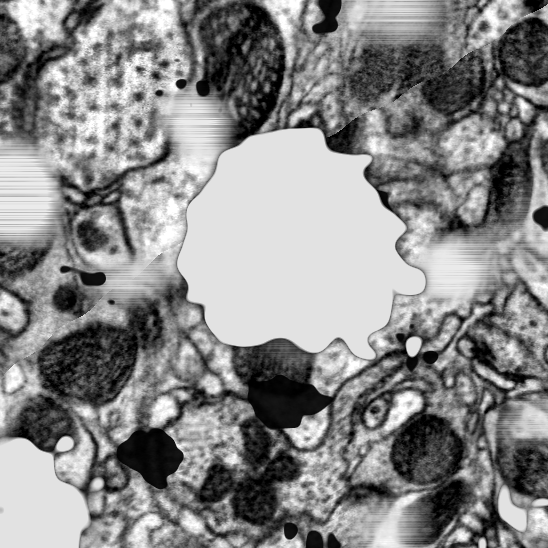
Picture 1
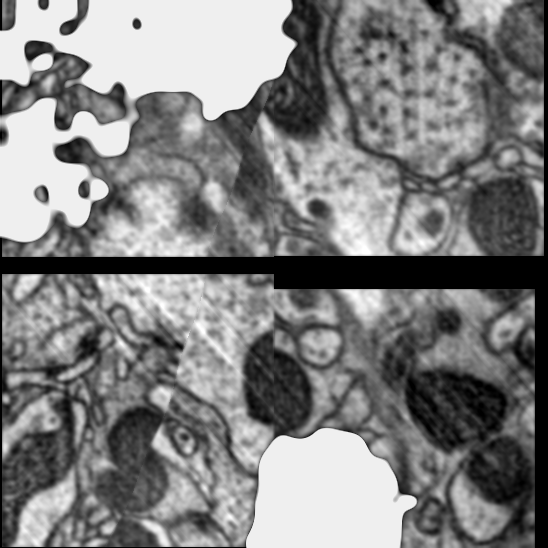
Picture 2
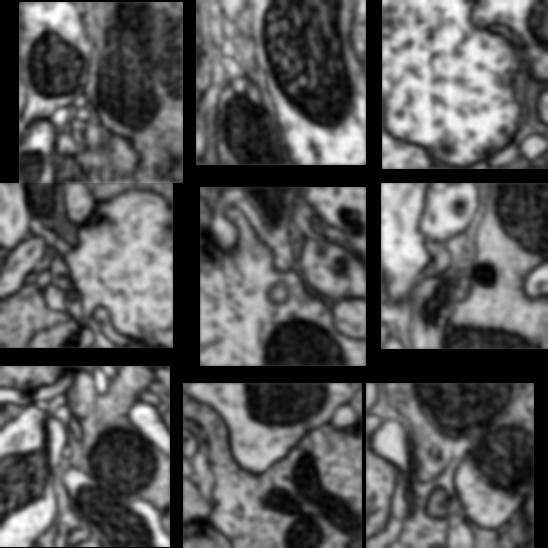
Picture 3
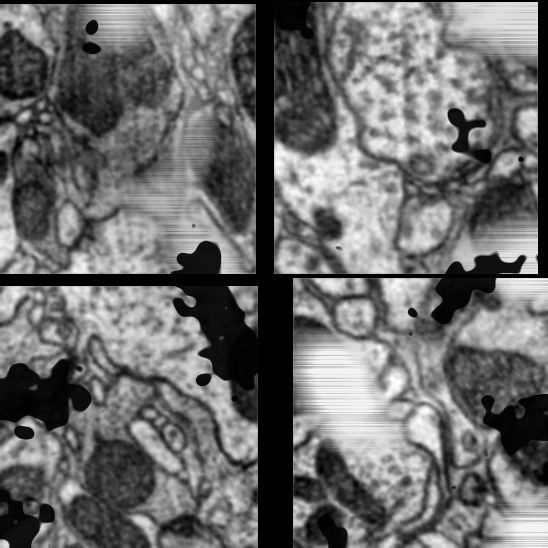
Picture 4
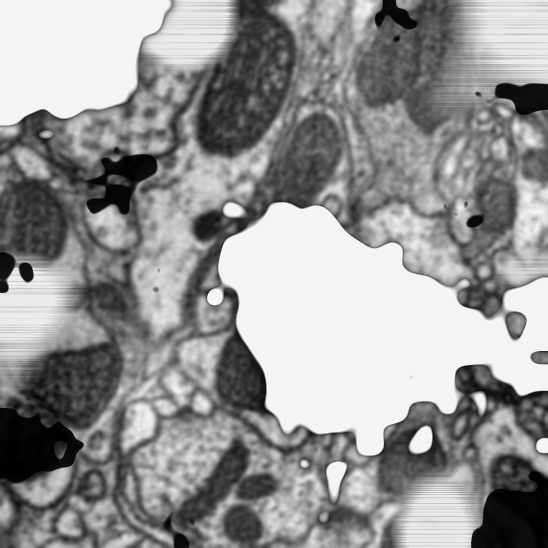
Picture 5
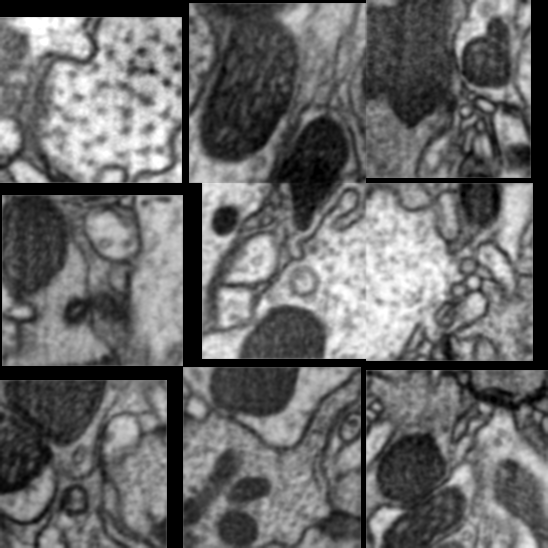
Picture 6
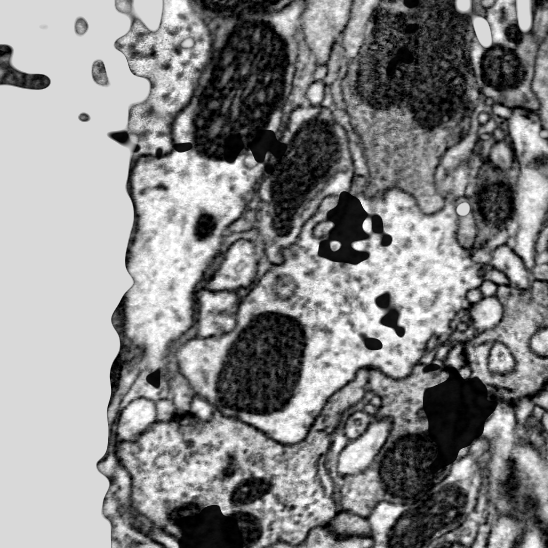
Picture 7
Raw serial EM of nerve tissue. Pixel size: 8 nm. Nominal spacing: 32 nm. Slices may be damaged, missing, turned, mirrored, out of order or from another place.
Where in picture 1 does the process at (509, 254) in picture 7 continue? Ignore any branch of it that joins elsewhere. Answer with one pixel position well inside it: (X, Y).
(534, 273)

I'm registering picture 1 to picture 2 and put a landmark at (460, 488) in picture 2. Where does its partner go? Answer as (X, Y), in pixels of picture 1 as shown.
(82, 445)

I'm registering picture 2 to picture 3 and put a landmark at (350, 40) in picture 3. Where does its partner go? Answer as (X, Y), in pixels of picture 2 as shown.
(327, 56)

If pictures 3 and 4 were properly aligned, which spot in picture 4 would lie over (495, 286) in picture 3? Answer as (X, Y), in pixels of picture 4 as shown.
(498, 306)

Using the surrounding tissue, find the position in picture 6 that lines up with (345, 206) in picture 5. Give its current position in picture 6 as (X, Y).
(364, 200)

